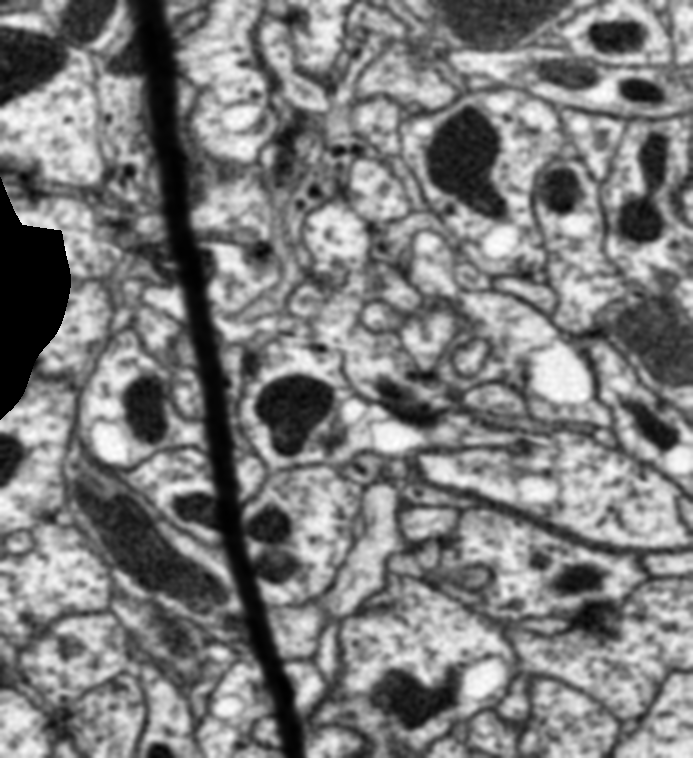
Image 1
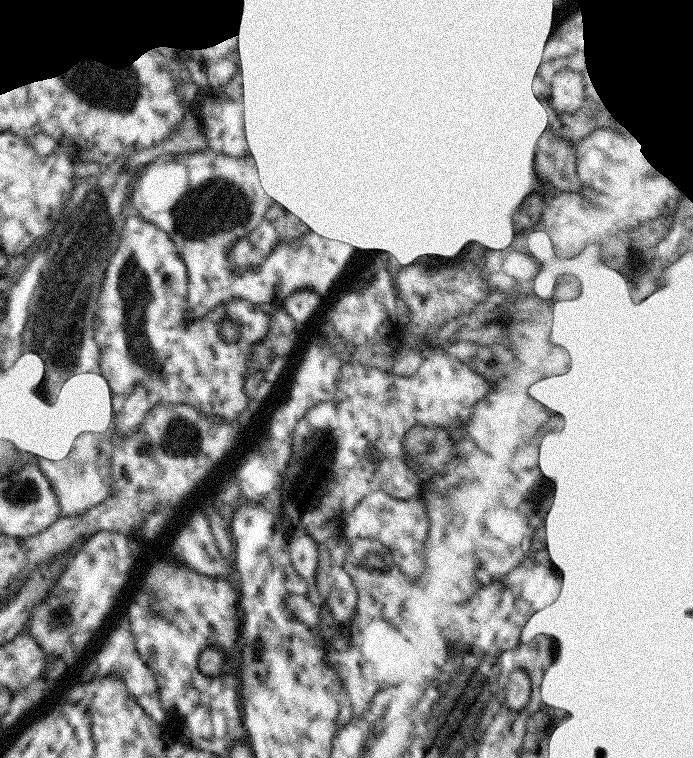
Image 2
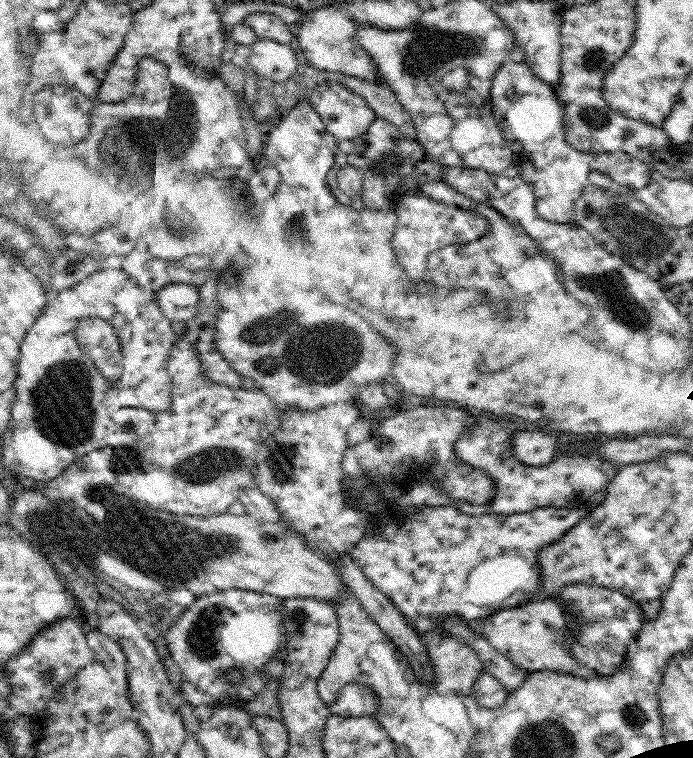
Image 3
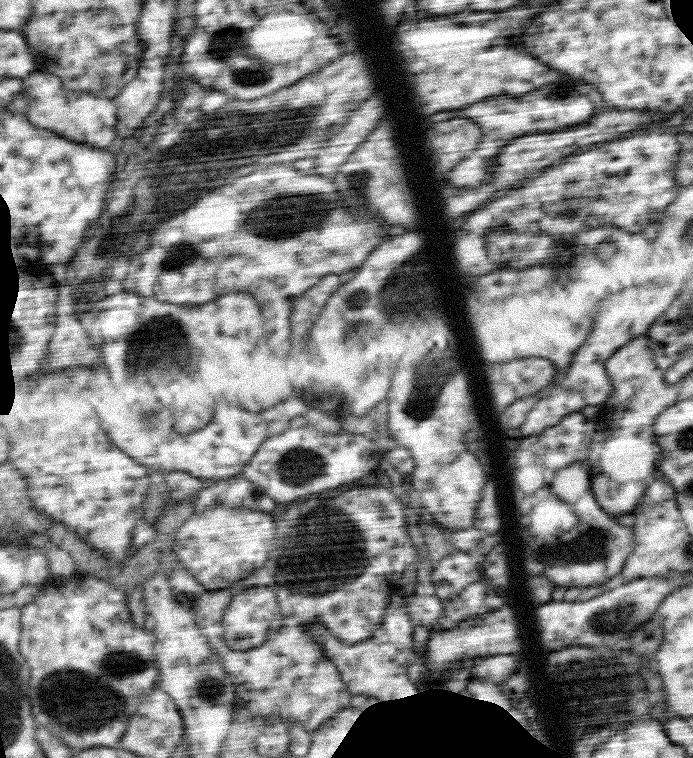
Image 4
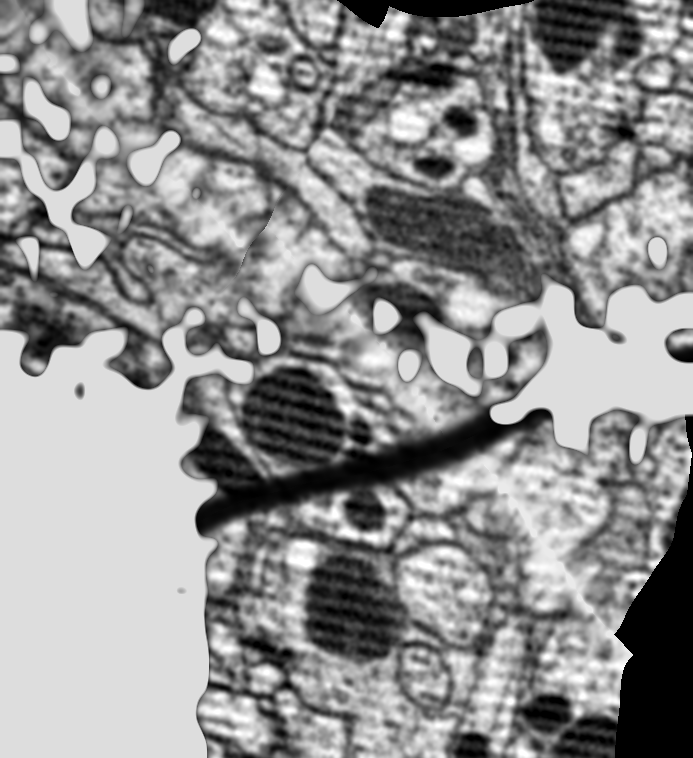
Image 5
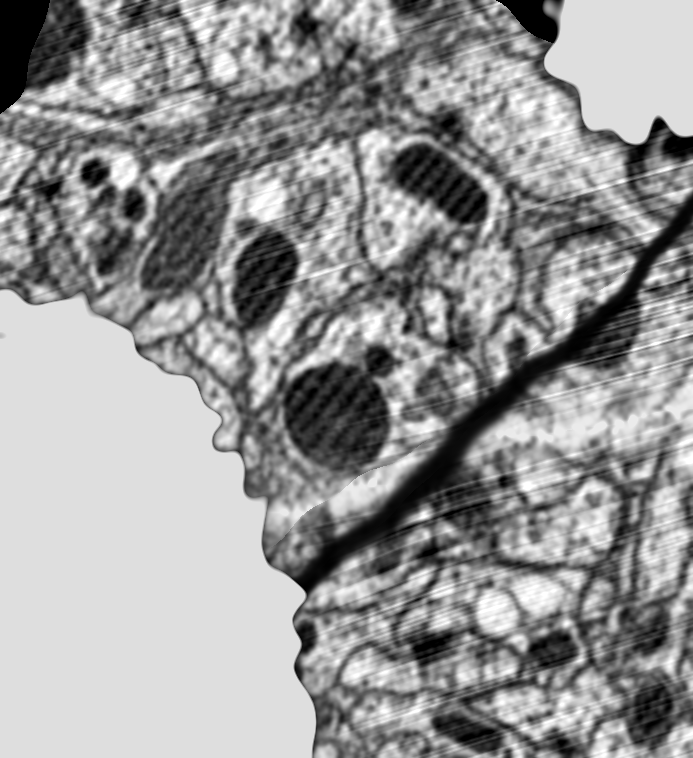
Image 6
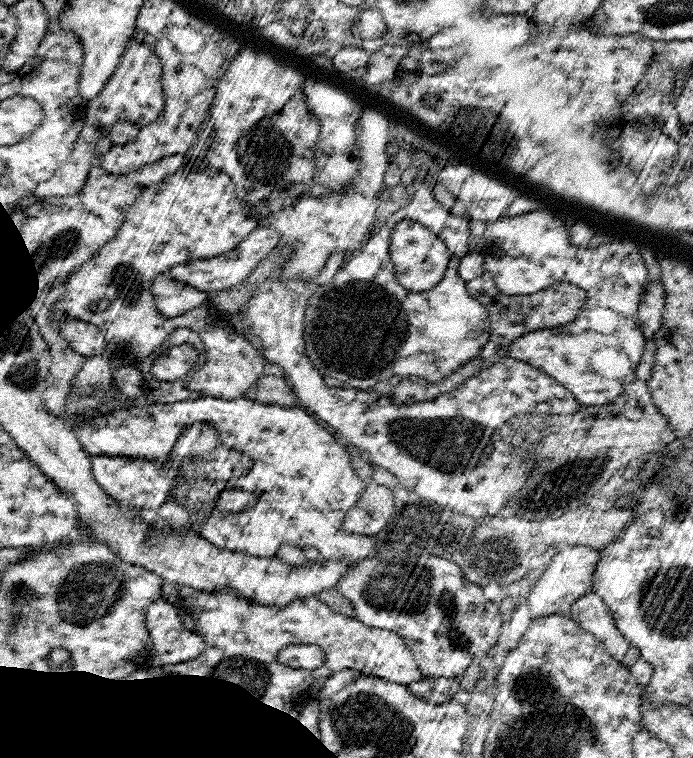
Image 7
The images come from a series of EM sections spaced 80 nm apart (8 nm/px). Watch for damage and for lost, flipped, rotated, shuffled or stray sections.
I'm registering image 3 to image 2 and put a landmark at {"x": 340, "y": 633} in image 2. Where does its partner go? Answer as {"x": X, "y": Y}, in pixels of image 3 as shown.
{"x": 509, "y": 317}

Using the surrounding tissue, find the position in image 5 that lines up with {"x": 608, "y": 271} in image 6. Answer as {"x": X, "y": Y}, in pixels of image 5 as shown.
{"x": 462, "y": 608}

